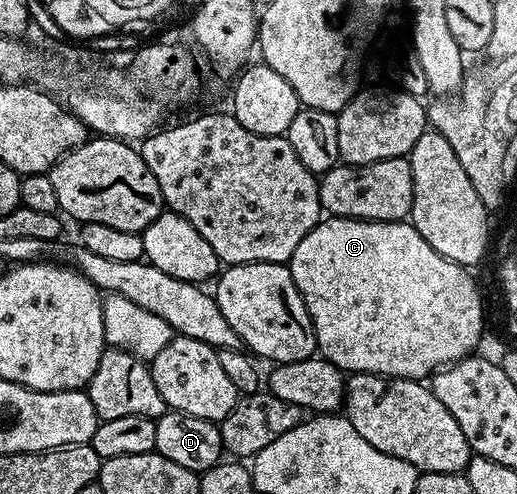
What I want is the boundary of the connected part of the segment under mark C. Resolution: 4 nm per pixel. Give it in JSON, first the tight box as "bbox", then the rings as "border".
{"bbox":[289,216,483,381],"border":[[[328,216],[320,220],[318,225],[297,243],[297,251],[293,251],[289,262],[289,268],[293,275],[293,283],[305,303],[305,307],[311,316],[311,322],[315,328],[315,344],[318,352],[326,360],[333,362],[344,374],[352,373],[376,373],[382,377],[408,377],[410,381],[423,381],[430,378],[436,371],[454,365],[463,357],[472,356],[483,337],[483,301],[479,298],[479,289],[475,281],[470,277],[464,266],[445,259],[417,231],[410,220],[402,221],[358,221],[352,217]]]}

